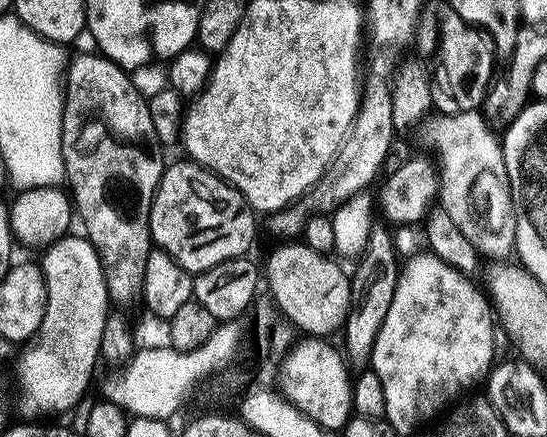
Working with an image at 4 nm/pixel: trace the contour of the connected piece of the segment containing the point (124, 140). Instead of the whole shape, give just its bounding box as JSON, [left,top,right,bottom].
[61,53,167,307]

